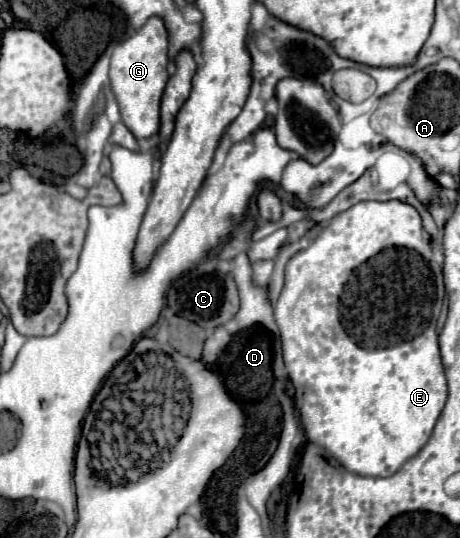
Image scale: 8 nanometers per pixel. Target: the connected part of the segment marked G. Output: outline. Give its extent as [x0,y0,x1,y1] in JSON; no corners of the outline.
[109,19,169,139]

